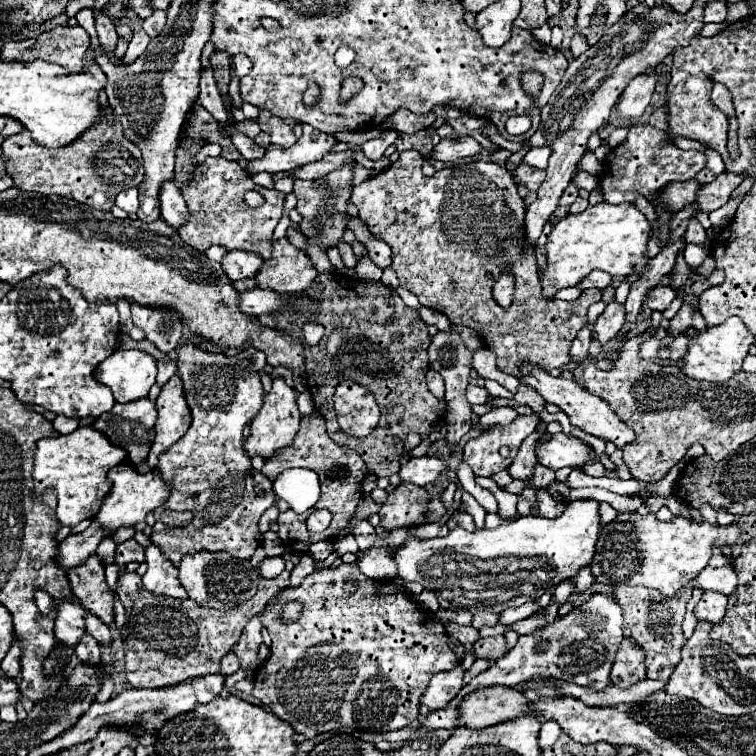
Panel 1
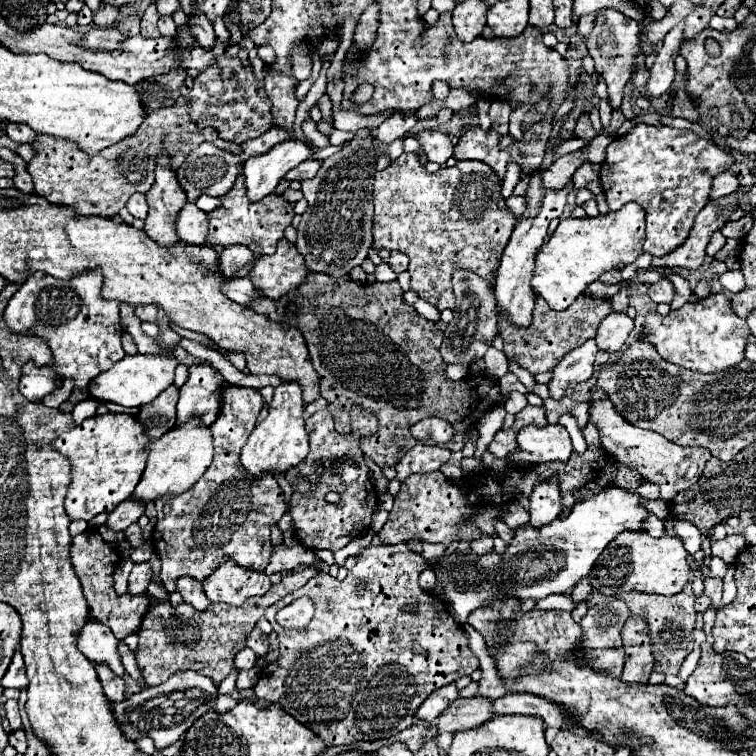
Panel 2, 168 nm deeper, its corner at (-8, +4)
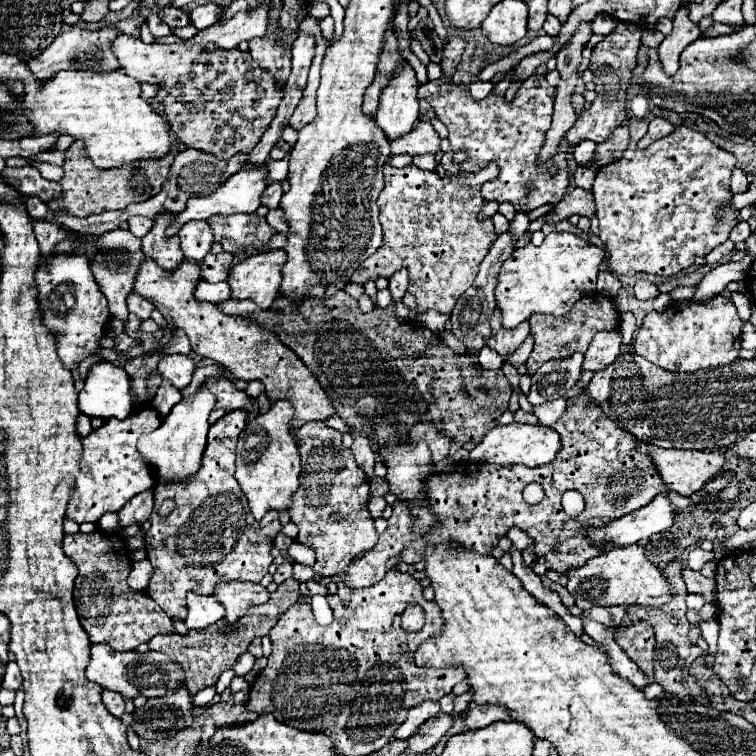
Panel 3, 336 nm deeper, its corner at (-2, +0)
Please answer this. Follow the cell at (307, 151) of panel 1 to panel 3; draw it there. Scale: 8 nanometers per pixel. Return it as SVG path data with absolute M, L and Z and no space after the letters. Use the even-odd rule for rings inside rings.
M247 165L243 167L243 171L237 171L235 175L231 175L231 179L227 179L227 183L223 187L219 187L219 191L215 191L209 197L191 197L187 201L187 209L183 213L177 215L175 223L167 229L167 235L175 235L179 233L179 229L191 221L191 219L209 219L211 215L233 215L233 213L255 213L257 207L261 205L261 195L267 187L267 167L265 165Z

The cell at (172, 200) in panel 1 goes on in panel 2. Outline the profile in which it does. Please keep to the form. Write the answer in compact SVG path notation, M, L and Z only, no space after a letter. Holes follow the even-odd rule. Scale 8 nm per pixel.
M187 203L177 219L177 233L181 241L185 241L187 245L205 245L207 231L209 231L207 213L201 211L195 203Z

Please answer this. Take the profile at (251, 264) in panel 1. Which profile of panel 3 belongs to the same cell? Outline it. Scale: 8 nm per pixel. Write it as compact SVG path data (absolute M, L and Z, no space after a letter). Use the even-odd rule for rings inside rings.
M223 251L223 253L207 253L205 259L203 259L203 271L201 271L201 277L205 281L211 281L211 283L217 283L217 281L225 281L229 271L231 271L231 261L233 261L233 255Z

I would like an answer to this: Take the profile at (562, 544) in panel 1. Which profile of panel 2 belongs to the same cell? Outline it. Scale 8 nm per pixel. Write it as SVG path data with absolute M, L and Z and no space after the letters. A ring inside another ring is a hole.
M609 487L601 491L601 495L587 499L585 503L577 503L567 519L555 519L541 529L533 529L531 525L517 529L505 555L497 555L495 551L481 557L473 553L447 555L439 561L435 571L437 581L445 587L443 599L449 605L449 613L459 625L465 625L471 611L493 603L499 593L501 597L509 595L521 601L543 599L551 593L565 593L589 575L595 559L619 533L645 531L649 511L643 507L643 501L645 499L637 493Z

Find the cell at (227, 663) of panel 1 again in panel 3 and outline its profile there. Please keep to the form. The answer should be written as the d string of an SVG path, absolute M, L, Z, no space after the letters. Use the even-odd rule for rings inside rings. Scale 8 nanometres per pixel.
M243 653L243 655L239 655L239 659L237 659L233 671L235 671L237 675L247 675L247 673L251 671L253 663L255 663L255 657L253 657L251 653Z

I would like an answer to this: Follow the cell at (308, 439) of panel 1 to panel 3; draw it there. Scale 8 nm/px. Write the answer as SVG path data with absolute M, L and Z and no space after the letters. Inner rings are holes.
M305 423L295 431L295 441L299 445L303 467L299 477L301 485L289 507L291 521L299 527L297 541L315 549L315 573L325 577L337 575L379 539L367 509L369 481L357 467L353 453L341 445L341 433L325 423Z

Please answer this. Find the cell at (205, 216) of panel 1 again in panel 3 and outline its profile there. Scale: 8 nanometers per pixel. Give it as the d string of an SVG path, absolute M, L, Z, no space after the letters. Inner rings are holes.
M255 213L251 215L215 215L209 221L209 227L215 235L215 241L223 245L225 251L235 253L241 247L265 247L277 231L271 231L271 225L265 217Z

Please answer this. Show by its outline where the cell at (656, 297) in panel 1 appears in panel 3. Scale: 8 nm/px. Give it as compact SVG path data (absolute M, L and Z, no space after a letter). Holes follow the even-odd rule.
M637 281L633 287L633 293L637 299L655 299L659 295L657 285L649 283L649 281Z

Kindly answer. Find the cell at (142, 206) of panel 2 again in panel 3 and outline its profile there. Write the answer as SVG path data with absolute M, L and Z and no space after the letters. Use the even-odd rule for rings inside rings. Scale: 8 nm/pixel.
M133 215L133 217L129 219L129 231L131 231L133 235L137 235L137 237L147 235L147 231L151 229L151 225L153 225L153 221L147 219L147 217L141 217L141 215Z

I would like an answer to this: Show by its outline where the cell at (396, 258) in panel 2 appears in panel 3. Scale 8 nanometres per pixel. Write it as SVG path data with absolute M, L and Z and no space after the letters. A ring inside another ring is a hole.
M399 269L399 271L395 271L395 275L389 277L389 291L391 291L391 295L393 295L395 301L399 301L405 295L407 285L409 285L407 269Z

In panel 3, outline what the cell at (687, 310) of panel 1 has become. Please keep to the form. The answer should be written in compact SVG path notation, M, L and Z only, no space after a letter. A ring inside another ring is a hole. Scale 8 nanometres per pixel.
M717 295L705 303L701 301L671 301L663 313L651 311L643 317L635 333L633 351L653 365L667 371L699 371L709 367L723 367L739 357L743 321L737 315L729 297Z

